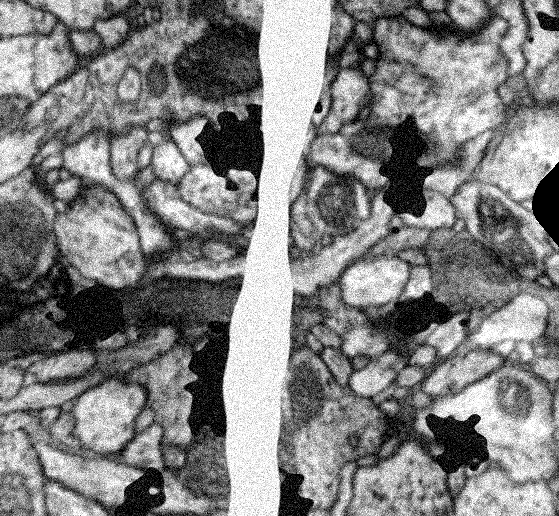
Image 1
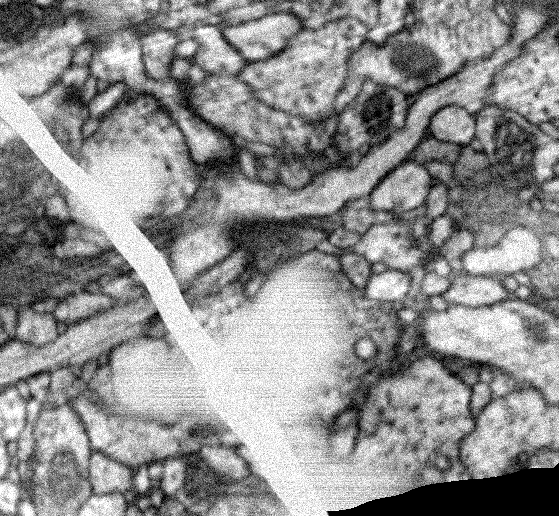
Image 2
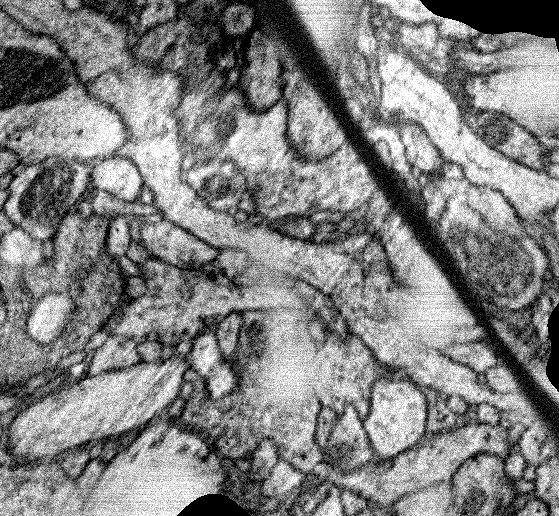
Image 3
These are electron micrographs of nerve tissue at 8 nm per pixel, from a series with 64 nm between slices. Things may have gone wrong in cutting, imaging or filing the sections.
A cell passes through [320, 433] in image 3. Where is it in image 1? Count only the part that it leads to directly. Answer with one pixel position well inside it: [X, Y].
[175, 456]

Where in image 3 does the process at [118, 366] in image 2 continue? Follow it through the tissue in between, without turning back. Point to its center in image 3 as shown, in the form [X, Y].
[398, 409]

